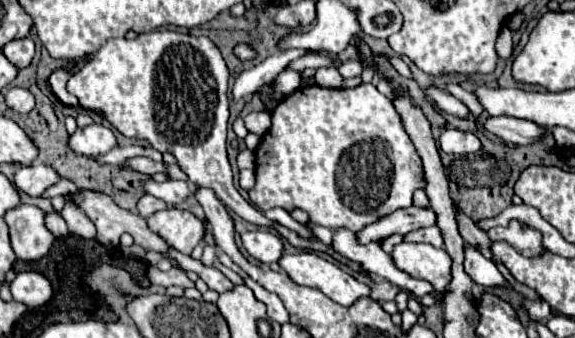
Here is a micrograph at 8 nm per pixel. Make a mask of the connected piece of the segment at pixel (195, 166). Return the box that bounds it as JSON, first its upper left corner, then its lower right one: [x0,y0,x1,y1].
[67,30,343,260]

